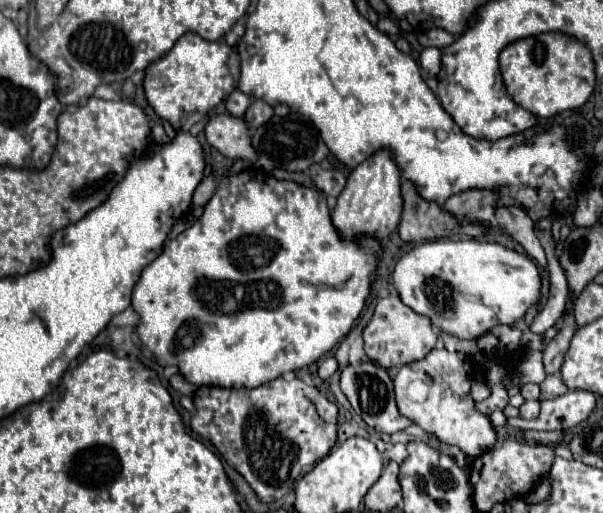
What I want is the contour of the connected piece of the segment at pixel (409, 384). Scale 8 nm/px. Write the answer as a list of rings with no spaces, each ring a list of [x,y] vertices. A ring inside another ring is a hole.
[[[433,348],[423,360],[405,364],[395,376],[397,408],[411,422],[433,434],[439,442],[459,446],[467,458],[477,458],[497,444],[497,432],[489,416],[475,408],[471,398],[473,362],[463,352]]]

